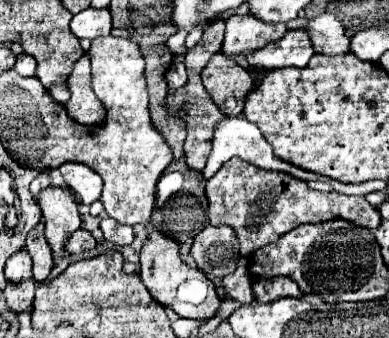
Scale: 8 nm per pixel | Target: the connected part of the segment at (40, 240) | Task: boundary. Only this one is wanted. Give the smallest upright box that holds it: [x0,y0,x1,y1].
[27,222,53,282]

